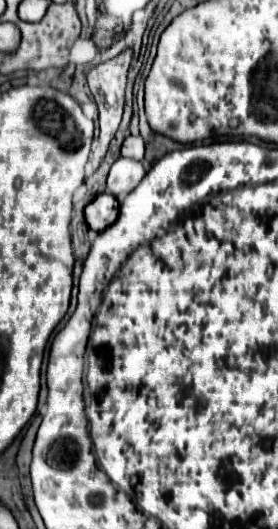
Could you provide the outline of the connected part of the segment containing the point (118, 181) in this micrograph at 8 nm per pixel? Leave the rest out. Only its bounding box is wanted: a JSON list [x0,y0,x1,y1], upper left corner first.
[106,157,146,201]

